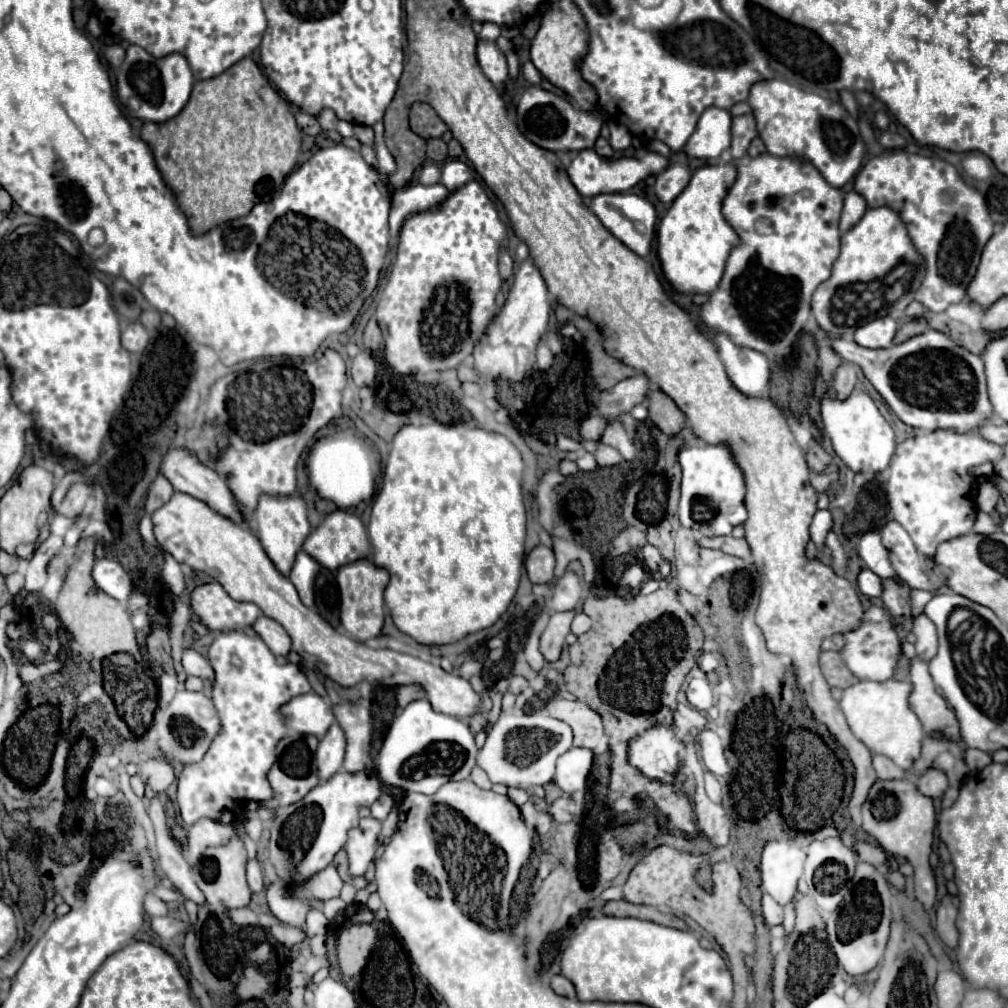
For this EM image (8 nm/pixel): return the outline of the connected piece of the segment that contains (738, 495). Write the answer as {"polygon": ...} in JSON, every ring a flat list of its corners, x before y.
{"polygon":[[697,444,693,448,683,448,679,452,679,464,683,468,679,500,679,520,683,526,693,528,703,536,727,536,735,526,745,522,745,480,729,446]]}

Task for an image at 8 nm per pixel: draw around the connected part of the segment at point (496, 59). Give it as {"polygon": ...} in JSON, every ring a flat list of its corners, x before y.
{"polygon":[[479,40,477,58,479,58,479,64,483,68,483,74,493,82,493,86,497,90,503,90,505,82,507,82,507,60,505,60,505,54,497,46]]}

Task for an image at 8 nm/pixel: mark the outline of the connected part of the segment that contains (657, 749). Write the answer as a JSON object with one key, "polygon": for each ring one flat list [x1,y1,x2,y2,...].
{"polygon":[[651,728,643,732,639,738,635,738,629,744,629,762,637,766,647,778,661,780,661,782,673,782,673,776,679,772,679,758,683,754,683,746,675,740,673,732,669,728]]}

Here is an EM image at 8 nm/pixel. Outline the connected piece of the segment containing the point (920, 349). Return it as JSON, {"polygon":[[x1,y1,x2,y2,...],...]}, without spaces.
{"polygon":[[929,328,889,348,871,350,847,340,833,340,833,348,841,358,861,366,865,378,907,426,919,430,953,428,957,432,975,432,991,416,983,360,937,330]]}

